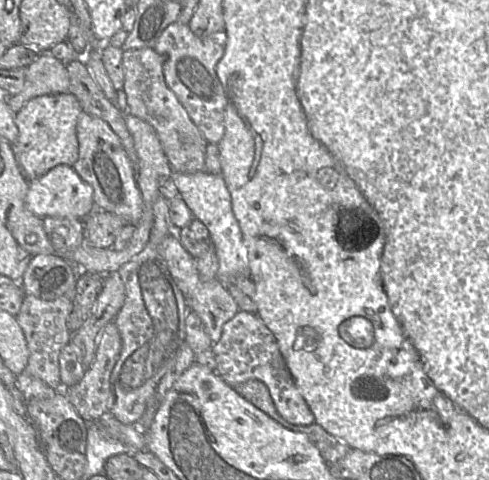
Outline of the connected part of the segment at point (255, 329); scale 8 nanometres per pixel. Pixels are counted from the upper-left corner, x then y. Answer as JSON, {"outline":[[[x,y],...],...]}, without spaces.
{"outline":[[[239,309],[223,327],[220,340],[211,347],[216,359],[216,372],[230,386],[249,380],[263,382],[279,415],[286,421],[309,425],[315,417],[298,390],[293,376],[280,352],[274,334],[256,313]]]}

